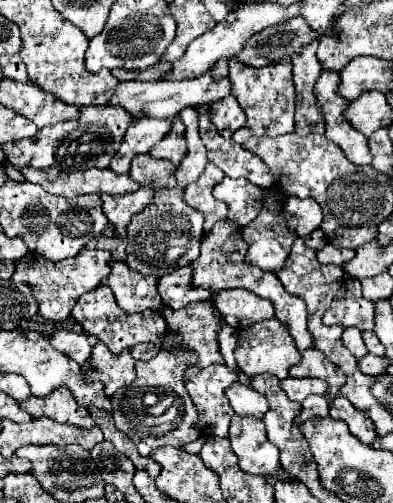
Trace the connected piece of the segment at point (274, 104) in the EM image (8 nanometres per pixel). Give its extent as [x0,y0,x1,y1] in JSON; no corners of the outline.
[228,58,294,144]

